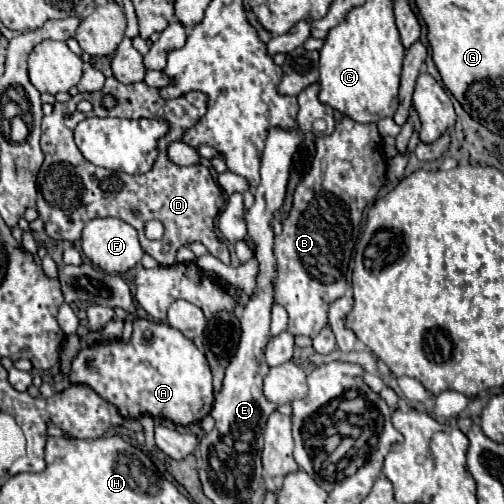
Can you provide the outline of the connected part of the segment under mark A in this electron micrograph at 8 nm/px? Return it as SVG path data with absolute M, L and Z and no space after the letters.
M140 316L134 318L134 332L130 340L98 342L82 348L72 360L70 382L90 386L96 394L114 404L122 418L140 418L144 414L150 414L152 418L164 418L180 426L198 424L204 416L210 414L214 400L210 366L206 362L206 356L194 346L194 342L182 332L176 332L176 328L166 322L154 322Z

